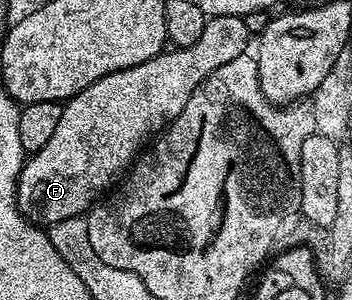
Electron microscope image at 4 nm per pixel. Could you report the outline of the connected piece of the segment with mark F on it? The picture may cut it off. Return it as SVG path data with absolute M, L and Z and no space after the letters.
M208 17L198 43L188 49L165 51L146 63L114 71L68 98L63 102L62 119L58 119L54 135L22 167L16 184L20 214L45 226L87 214L113 188L112 180L119 178L137 160L141 150L184 110L186 99L194 90L218 67L249 52L248 40L245 18Z

